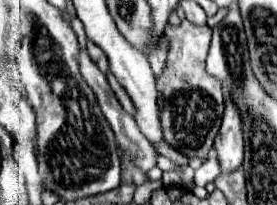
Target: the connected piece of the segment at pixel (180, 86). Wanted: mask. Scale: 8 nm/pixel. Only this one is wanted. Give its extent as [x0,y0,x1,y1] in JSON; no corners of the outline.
[156,19,224,161]

